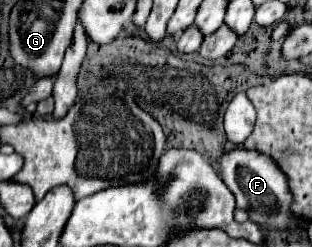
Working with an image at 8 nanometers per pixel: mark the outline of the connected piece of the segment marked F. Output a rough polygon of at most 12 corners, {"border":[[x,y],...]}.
{"border":[[235,148],[219,174],[257,224],[295,228],[287,176]]}

